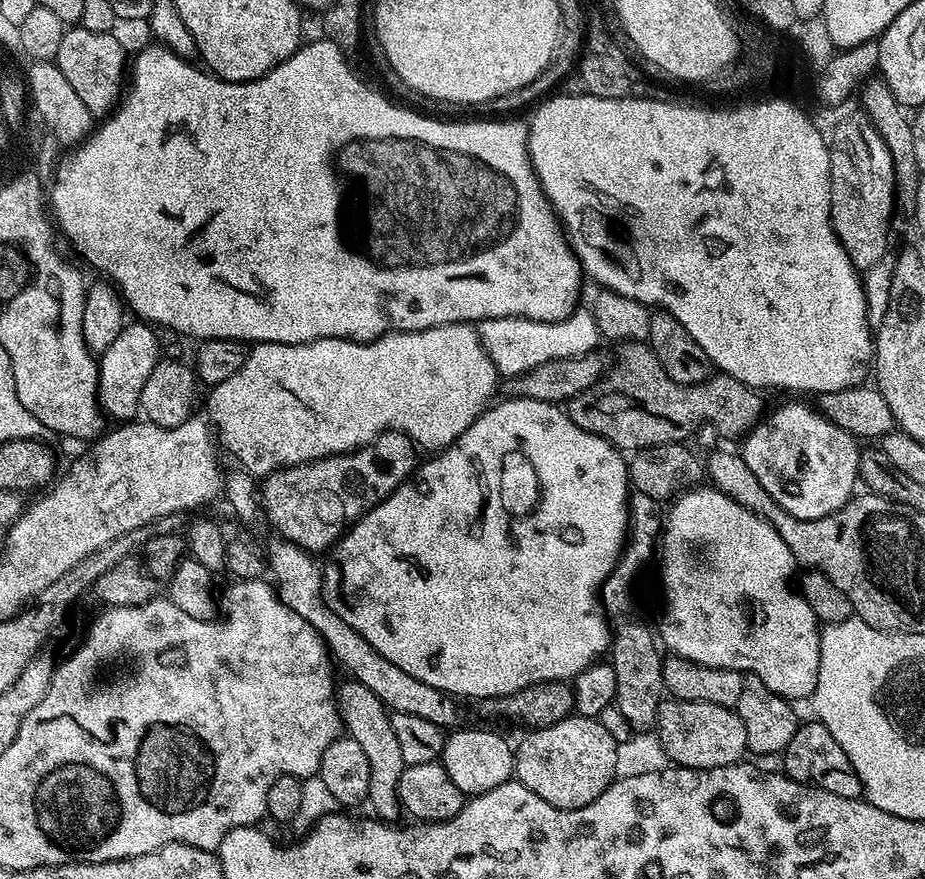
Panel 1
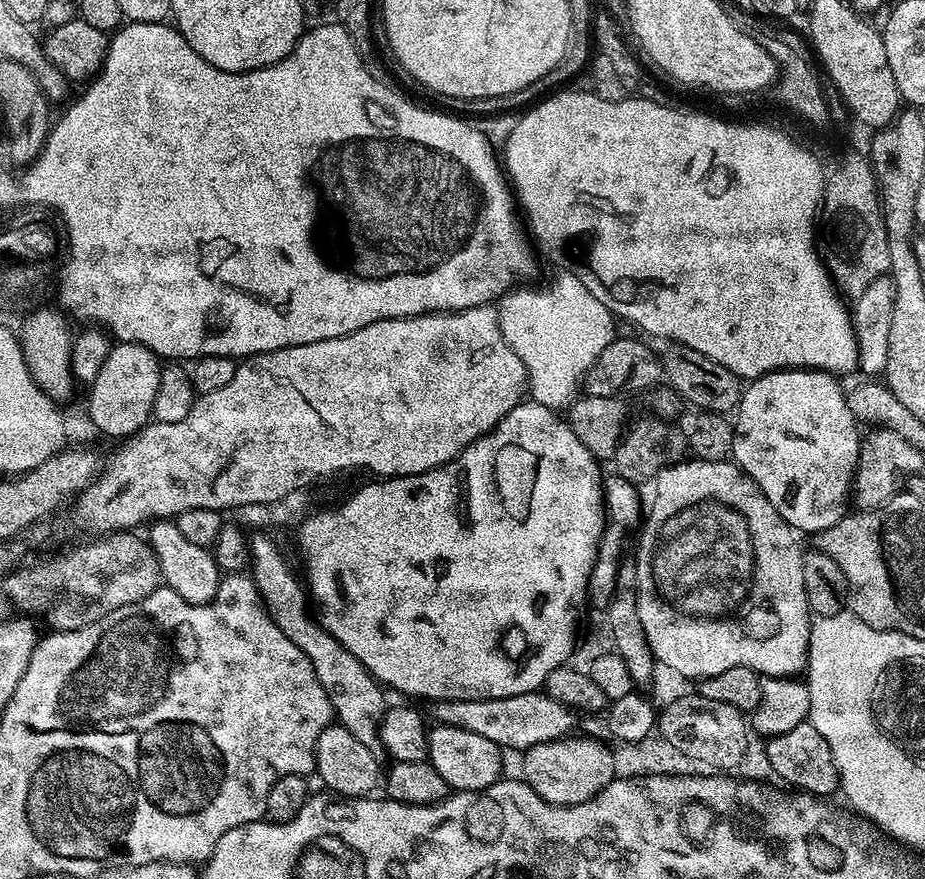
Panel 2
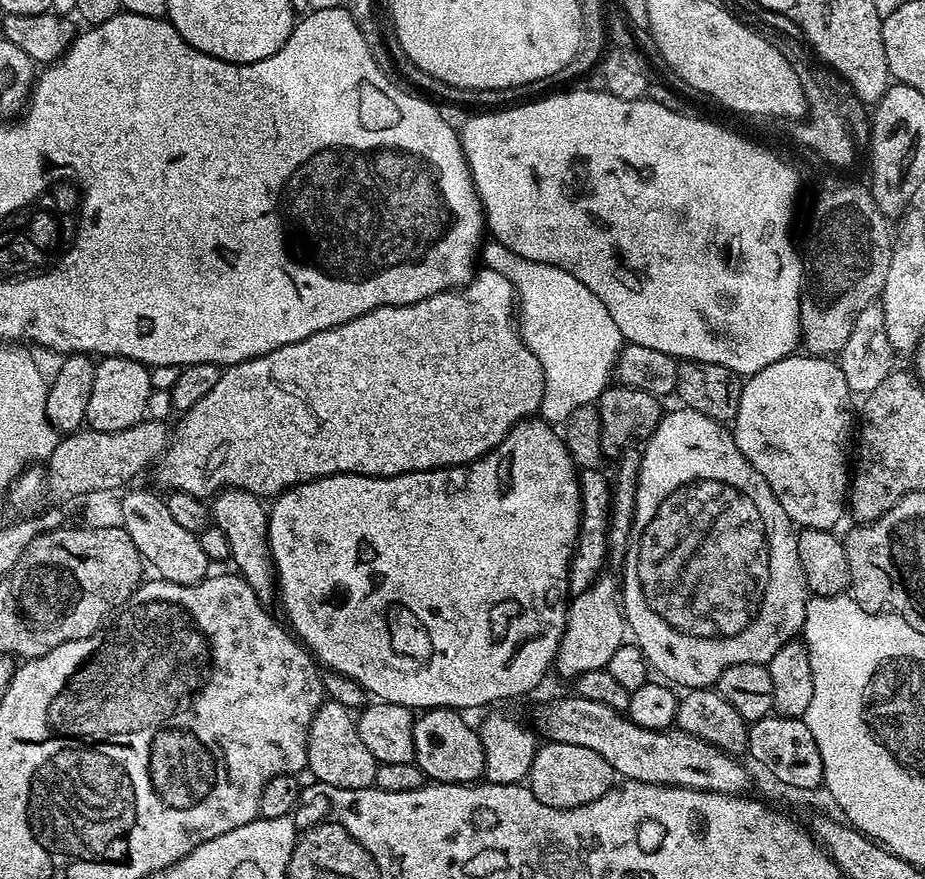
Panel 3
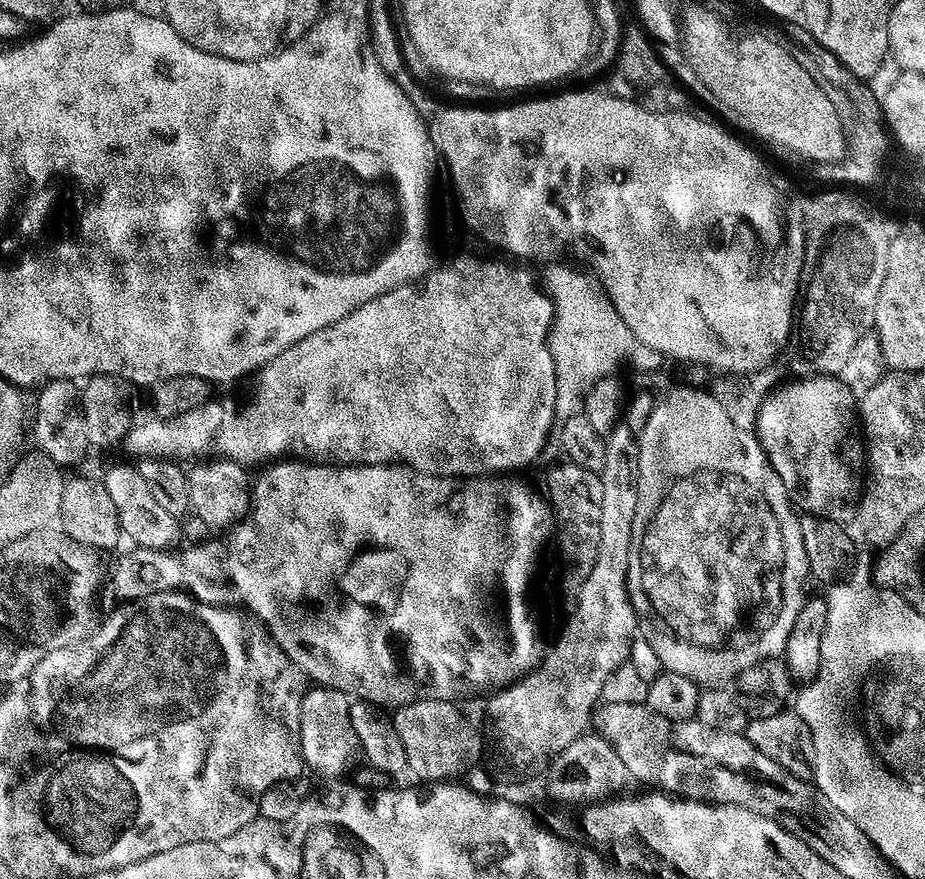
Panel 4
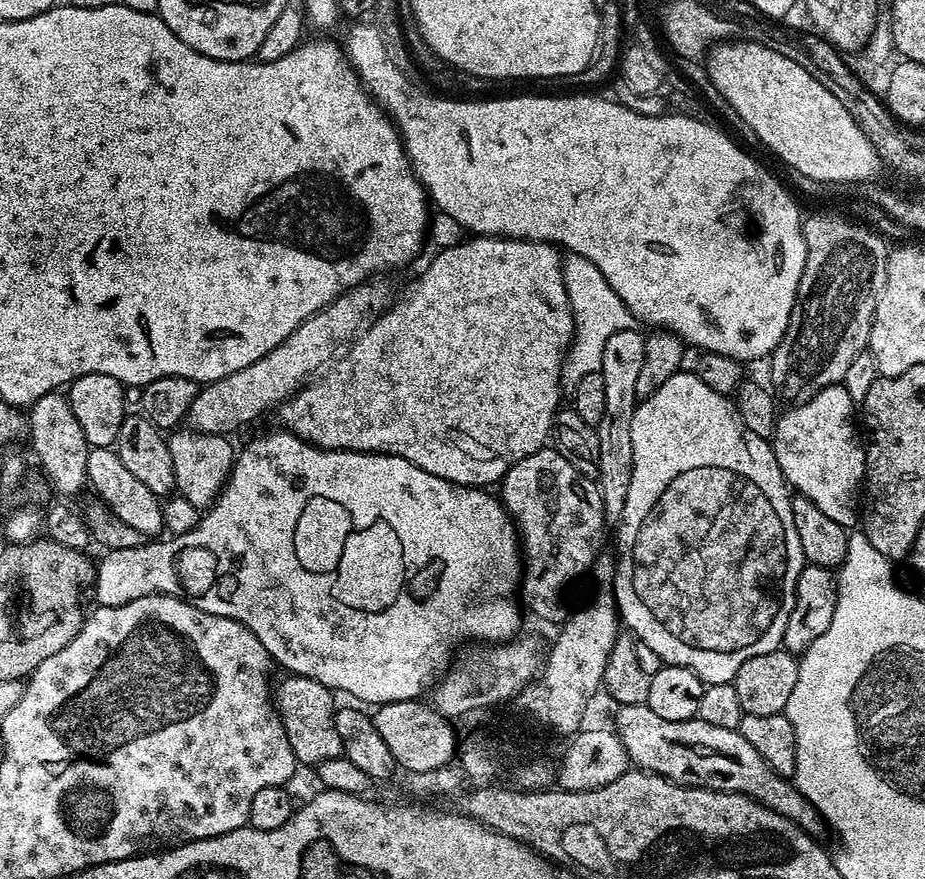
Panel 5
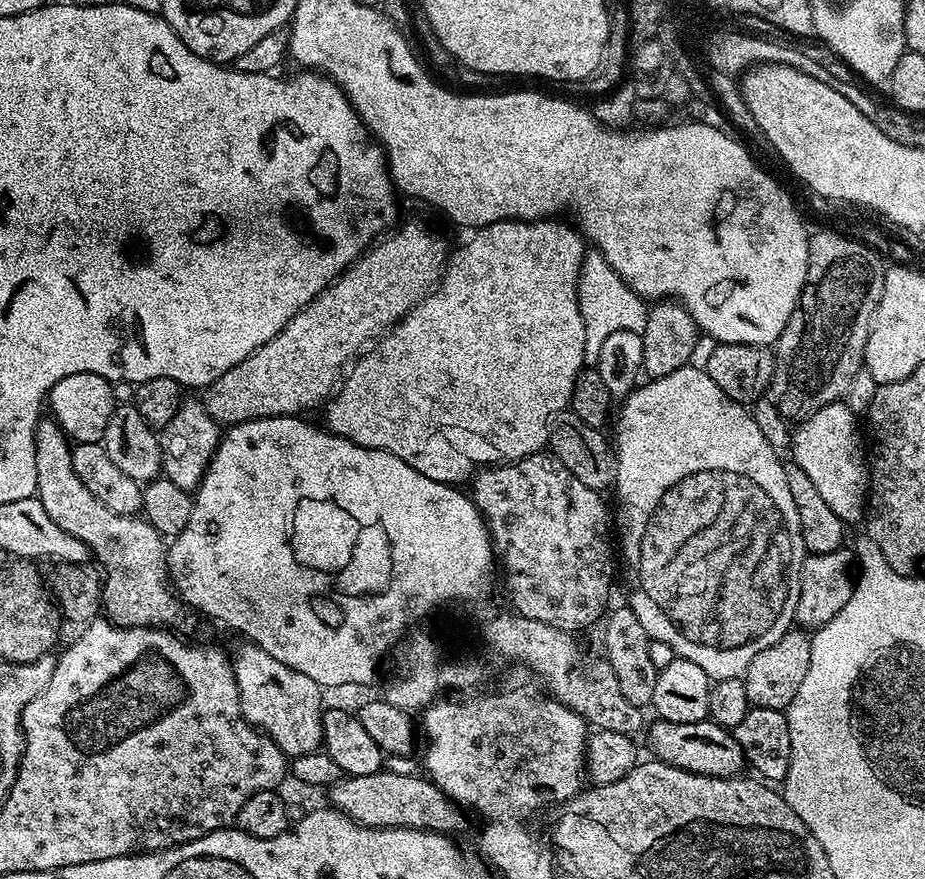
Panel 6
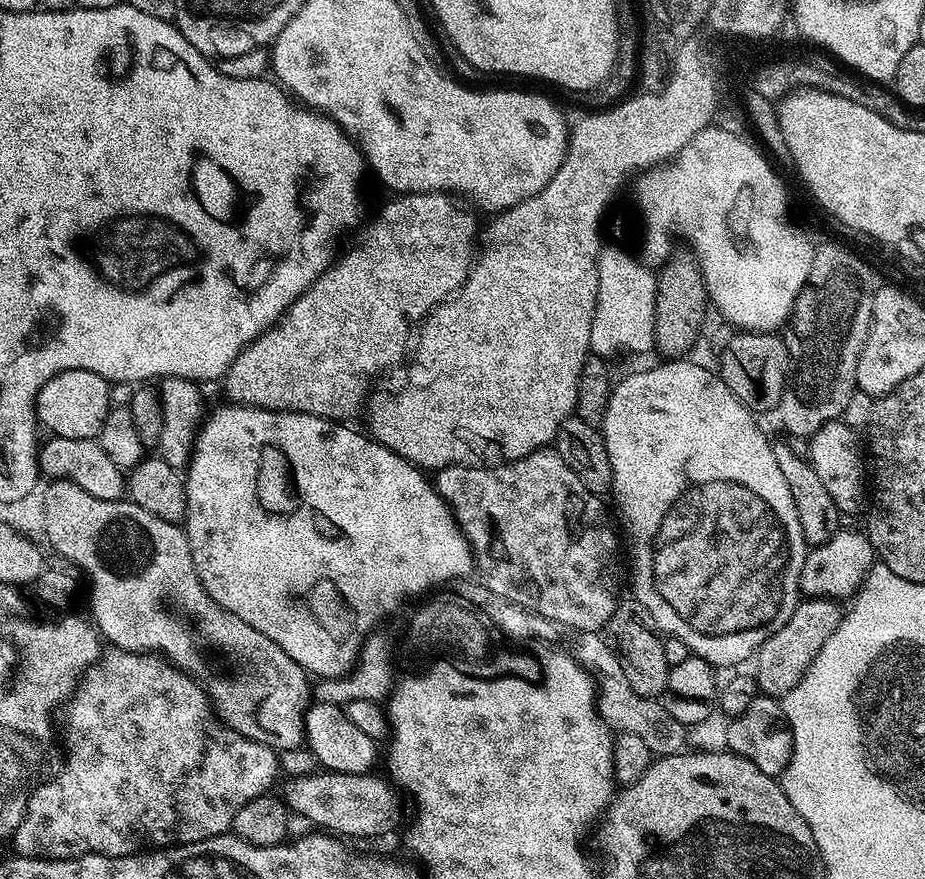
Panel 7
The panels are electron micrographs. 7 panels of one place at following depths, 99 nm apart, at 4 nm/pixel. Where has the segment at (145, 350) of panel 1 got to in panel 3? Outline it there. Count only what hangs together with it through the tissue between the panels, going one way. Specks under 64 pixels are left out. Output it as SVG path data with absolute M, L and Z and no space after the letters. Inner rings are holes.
M106 356L96 364L94 390L88 403L87 427L93 432L117 432L134 426L147 414L147 399L154 383L149 365L139 364L125 356Z

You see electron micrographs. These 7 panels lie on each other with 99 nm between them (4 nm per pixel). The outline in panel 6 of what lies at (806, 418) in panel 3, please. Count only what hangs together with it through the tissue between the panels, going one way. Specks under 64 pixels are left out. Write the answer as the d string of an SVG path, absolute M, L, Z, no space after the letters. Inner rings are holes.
M847 403L827 404L813 412L807 420L799 421L791 433L791 459L814 482L830 510L842 518L845 525L866 516L866 501L870 491L870 468L866 463L866 444L856 433L857 413Z

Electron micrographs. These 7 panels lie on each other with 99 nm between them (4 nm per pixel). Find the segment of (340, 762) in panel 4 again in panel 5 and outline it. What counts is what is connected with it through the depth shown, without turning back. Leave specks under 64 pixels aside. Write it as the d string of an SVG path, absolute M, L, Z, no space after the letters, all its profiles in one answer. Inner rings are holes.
M305 676L283 677L285 680L274 688L274 703L280 714L280 721L290 742L290 750L294 750L297 761L301 765L315 766L341 755L344 751L342 738L338 738L336 729L337 709L332 708L334 693L331 688L322 686L322 682L314 682Z

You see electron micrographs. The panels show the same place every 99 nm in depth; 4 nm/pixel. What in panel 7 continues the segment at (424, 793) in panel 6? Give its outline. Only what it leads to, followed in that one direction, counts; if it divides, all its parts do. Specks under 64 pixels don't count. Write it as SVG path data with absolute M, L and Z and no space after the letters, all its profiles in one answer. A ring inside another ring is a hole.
M317 770L309 776L285 779L282 799L299 819L337 838L384 836L400 824L402 796L383 775L376 775Z

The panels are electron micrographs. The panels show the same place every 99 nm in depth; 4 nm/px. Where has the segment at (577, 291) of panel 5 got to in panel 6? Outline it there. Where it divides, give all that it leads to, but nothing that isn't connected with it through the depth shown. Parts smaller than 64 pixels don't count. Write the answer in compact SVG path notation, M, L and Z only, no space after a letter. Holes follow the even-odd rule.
M595 250L584 253L578 278L578 306L582 310L582 322L586 326L586 350L584 359L594 362L599 356L602 342L614 331L641 333L646 326L649 305L625 280L612 269L603 255Z

